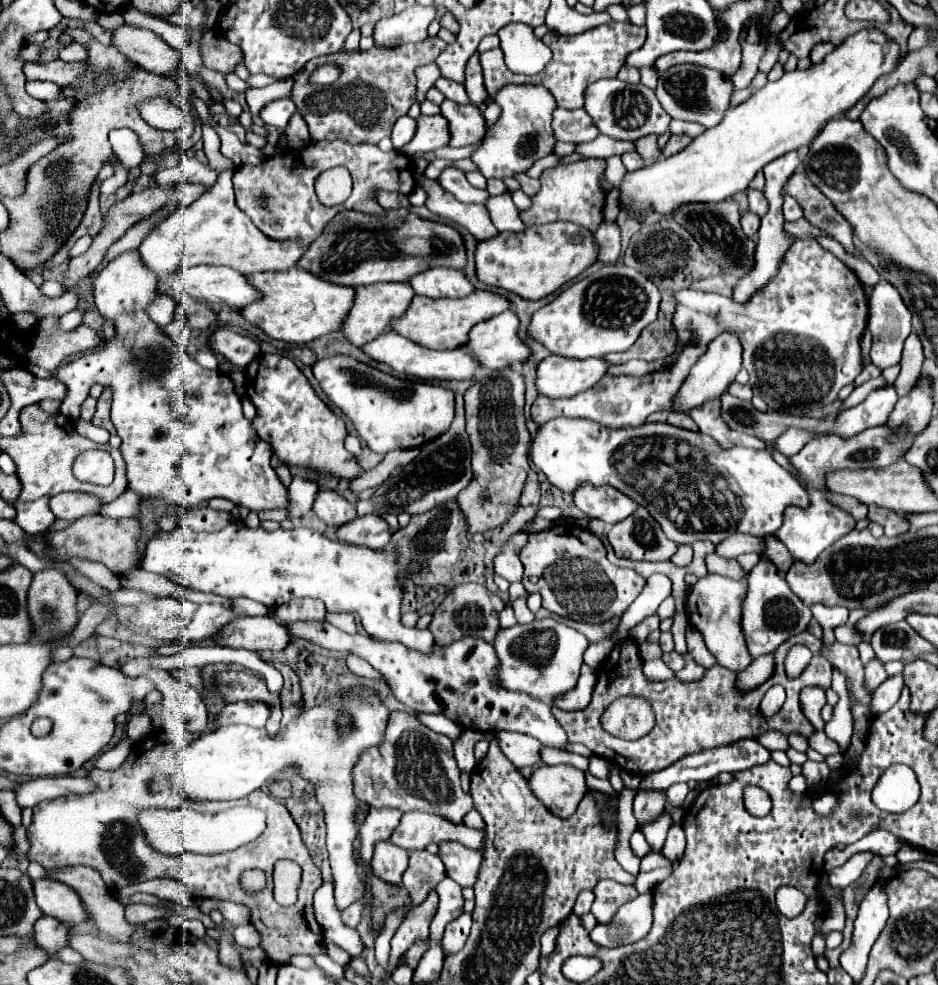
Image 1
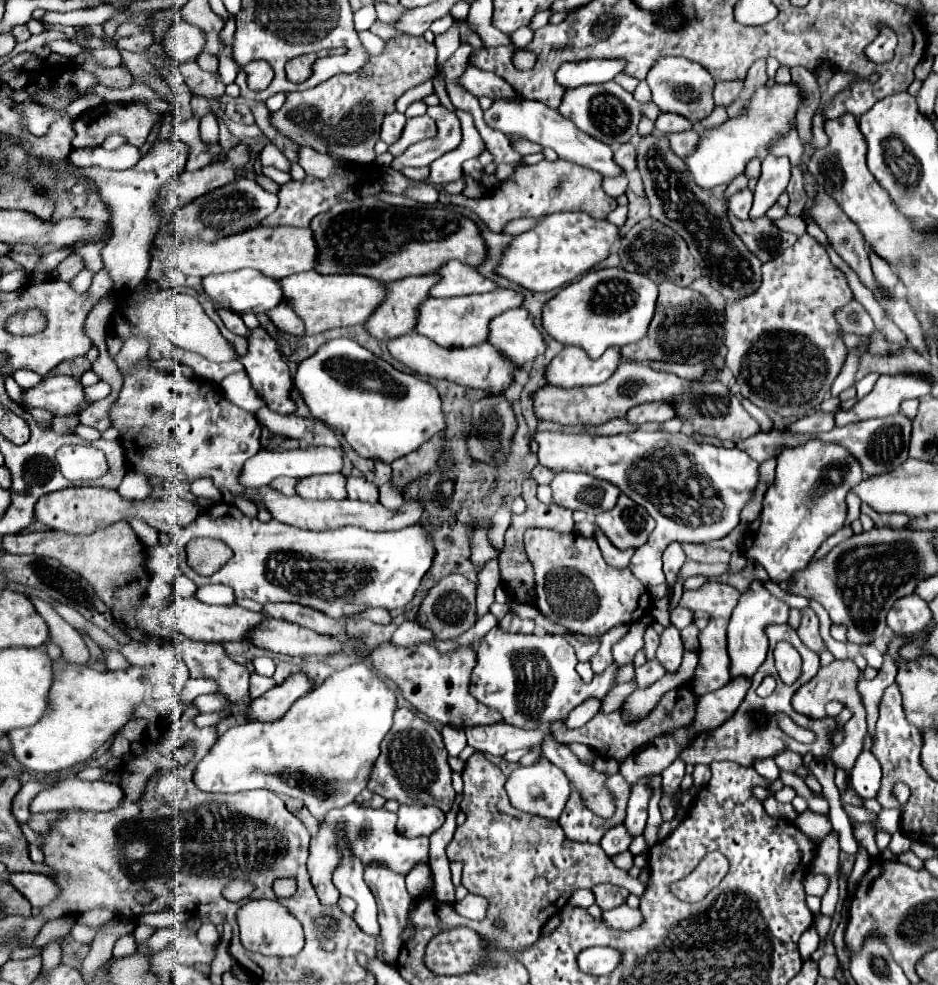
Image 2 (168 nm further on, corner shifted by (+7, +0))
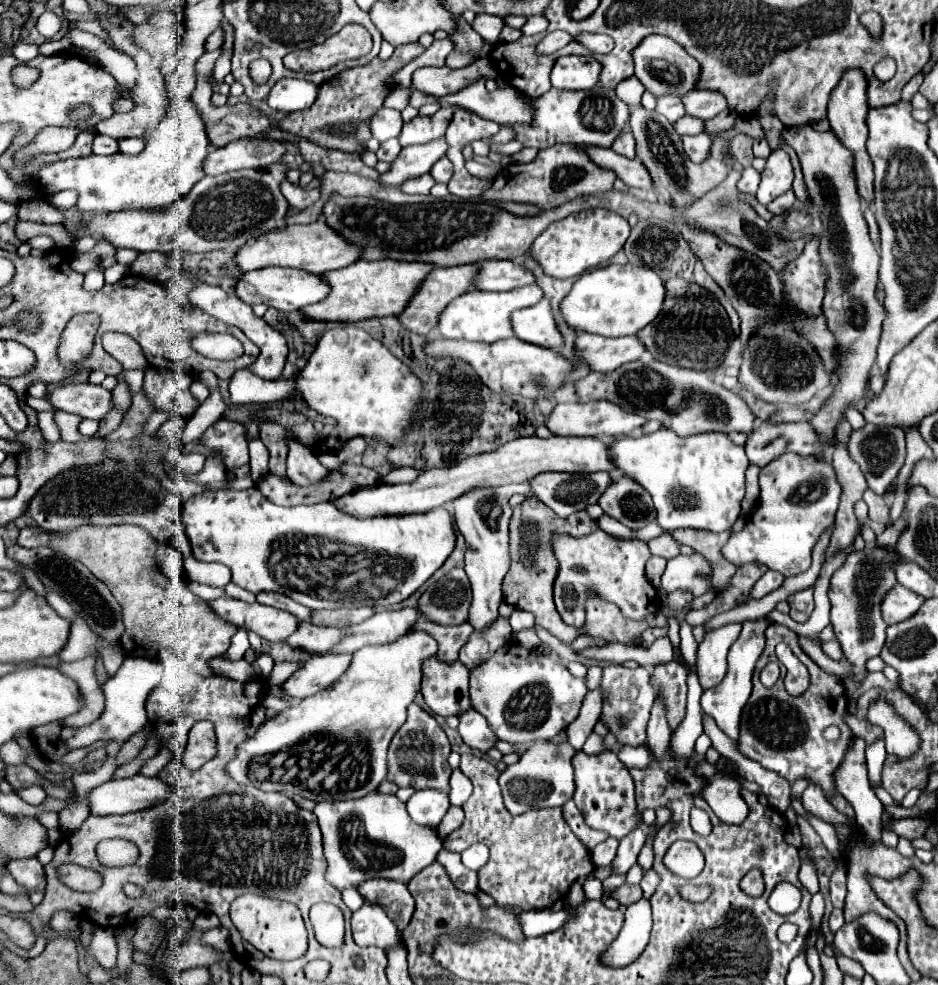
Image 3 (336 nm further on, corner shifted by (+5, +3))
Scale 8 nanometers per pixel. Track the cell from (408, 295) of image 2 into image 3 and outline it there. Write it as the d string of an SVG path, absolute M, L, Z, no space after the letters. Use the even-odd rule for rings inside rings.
M480 264L432 270L432 276L428 276L428 280L420 286L420 292L416 292L416 296L412 298L412 304L408 304L408 308L402 312L402 316L400 316L402 324L410 332L416 332L416 334L430 334L430 332L434 332L434 328L438 326L438 318L446 310L446 306L454 298L474 290L474 280L476 280L478 272L480 272Z

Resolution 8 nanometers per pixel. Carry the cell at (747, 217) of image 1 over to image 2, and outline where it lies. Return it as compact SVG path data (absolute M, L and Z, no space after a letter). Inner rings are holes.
M744 189L744 191L736 193L736 195L732 195L730 201L728 201L728 211L730 211L734 217L742 219L742 221L748 219L750 207L752 207L752 193L750 193L748 189Z

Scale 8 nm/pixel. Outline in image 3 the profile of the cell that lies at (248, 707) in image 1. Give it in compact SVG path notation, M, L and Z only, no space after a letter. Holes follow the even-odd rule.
M314 654L282 684L288 700L308 698L334 684L350 666L352 654Z

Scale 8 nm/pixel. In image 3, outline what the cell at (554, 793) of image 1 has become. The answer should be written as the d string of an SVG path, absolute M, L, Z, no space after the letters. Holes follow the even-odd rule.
M536 742L520 756L516 764L506 766L498 782L508 812L522 814L526 810L536 808L564 806L574 792L574 768L572 768L574 754L576 750L568 742Z

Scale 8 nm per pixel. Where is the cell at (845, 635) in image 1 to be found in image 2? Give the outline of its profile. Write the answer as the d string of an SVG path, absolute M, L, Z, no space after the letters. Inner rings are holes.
M870 643L870 645L858 645L858 649L860 649L860 655L866 657L868 665L872 665L874 669L880 669L880 665L882 665L882 655L884 655L884 653L882 653L874 643Z

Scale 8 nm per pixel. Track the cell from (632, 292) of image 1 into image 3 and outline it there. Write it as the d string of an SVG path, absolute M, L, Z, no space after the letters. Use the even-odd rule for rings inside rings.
M610 264L606 268L598 268L586 272L576 280L572 292L562 300L562 316L564 320L580 332L592 332L608 338L632 336L650 324L662 310L666 298L664 280L648 268L634 264Z

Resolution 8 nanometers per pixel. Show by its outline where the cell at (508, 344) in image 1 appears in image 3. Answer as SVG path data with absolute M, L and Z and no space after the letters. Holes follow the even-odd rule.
M548 298L540 300L540 304L536 304L532 308L514 312L512 314L512 328L520 340L536 342L542 348L560 350L564 346L564 340L556 328L556 320L552 316L552 308L550 308Z

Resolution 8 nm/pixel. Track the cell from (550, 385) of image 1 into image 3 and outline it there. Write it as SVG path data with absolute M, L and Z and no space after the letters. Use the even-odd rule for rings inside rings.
M580 332L576 338L576 354L590 364L594 372L612 372L626 362L634 362L644 354L646 346L638 336L604 338Z

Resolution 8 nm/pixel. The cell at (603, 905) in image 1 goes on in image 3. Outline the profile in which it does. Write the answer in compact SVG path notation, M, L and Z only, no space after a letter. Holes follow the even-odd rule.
M620 886L614 894L612 894L612 898L616 898L620 904L624 904L624 906L630 906L630 904L634 904L636 900L640 900L640 896L642 896L642 892L640 892L640 886Z

